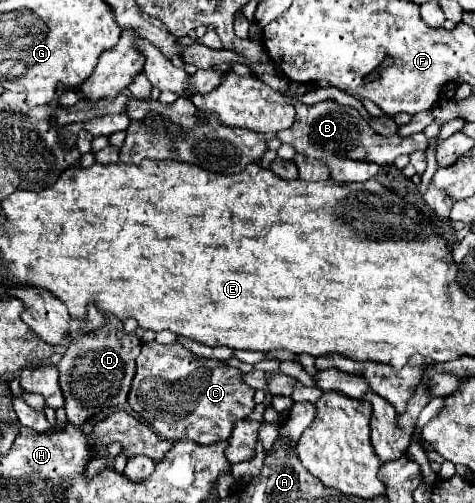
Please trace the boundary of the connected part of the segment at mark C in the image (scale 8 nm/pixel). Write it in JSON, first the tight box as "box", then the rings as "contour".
{"box":[128,343,254,445],"contour":[[[144,343],[136,357],[136,377],[128,405],[164,439],[192,439],[200,445],[226,441],[232,425],[246,419],[254,409],[254,389],[244,385],[242,373],[216,359],[196,357],[178,343]]]}

